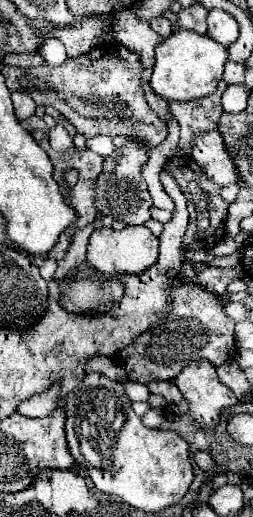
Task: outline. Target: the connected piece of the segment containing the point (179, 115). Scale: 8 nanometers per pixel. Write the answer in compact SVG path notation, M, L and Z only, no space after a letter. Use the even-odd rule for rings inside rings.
M221 80L216 91L204 99L194 99L190 103L182 103L182 101L168 103L174 119L180 125L180 149L186 155L190 153L190 141L196 133L218 127L218 119L223 113L220 97L227 87L227 84Z

